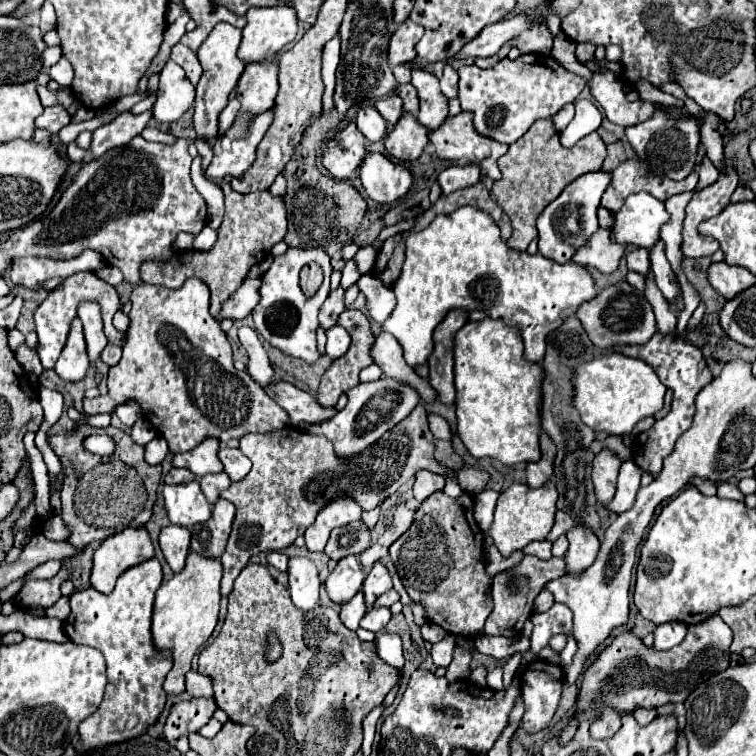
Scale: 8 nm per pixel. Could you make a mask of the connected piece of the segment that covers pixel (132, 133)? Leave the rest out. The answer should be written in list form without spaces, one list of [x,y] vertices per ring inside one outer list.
[[[128,111],[120,113],[114,121],[110,121],[108,125],[102,125],[94,131],[92,137],[92,155],[94,159],[102,157],[106,151],[118,147],[118,145],[126,145],[130,143],[136,135],[140,135],[144,131],[144,127],[148,125],[148,121],[152,119],[150,111],[140,113],[140,115],[132,115]]]

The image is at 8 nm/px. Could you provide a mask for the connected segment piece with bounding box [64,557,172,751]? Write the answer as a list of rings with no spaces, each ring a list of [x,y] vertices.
[[[148,559],[142,565],[126,569],[112,593],[104,595],[94,587],[78,589],[70,595],[72,613],[64,623],[64,633],[74,643],[90,645],[102,651],[106,659],[108,685],[104,699],[94,715],[80,723],[82,749],[92,751],[94,747],[120,743],[138,737],[154,723],[166,705],[166,691],[162,689],[164,677],[172,667],[168,651],[156,651],[150,635],[150,611],[154,603],[154,593],[162,585],[160,561]]]

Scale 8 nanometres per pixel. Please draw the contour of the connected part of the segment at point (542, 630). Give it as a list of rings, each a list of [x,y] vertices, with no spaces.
[[[554,603],[546,613],[534,613],[534,631],[530,637],[530,653],[538,653],[548,645],[550,637],[558,633],[572,633],[572,611],[562,603]]]

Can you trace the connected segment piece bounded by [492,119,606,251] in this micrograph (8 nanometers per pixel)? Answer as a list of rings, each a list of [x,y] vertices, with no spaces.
[[[538,119],[522,139],[514,141],[506,155],[498,159],[498,167],[502,177],[494,181],[492,193],[498,207],[510,217],[512,221],[512,237],[508,245],[518,251],[526,251],[528,243],[538,237],[536,219],[552,203],[568,183],[578,179],[584,173],[598,171],[606,157],[606,145],[598,133],[586,135],[580,143],[566,149],[560,143],[560,133],[554,127],[552,119]]]

